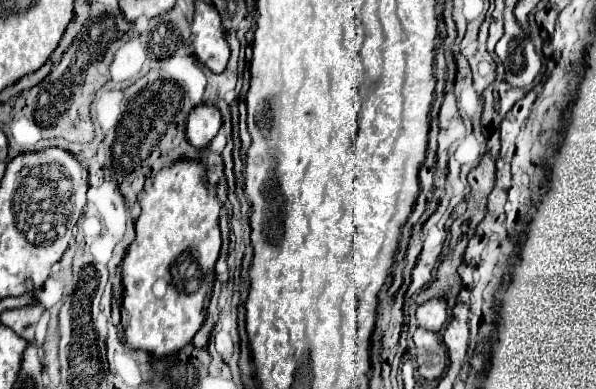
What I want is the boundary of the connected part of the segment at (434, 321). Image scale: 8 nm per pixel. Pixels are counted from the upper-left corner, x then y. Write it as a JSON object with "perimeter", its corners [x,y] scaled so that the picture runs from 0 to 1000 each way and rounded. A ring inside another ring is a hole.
{"perimeter":[[[730,761],[700,792],[700,823],[706,838],[723,848],[740,848],[750,823],[750,781],[743,761]]]}

